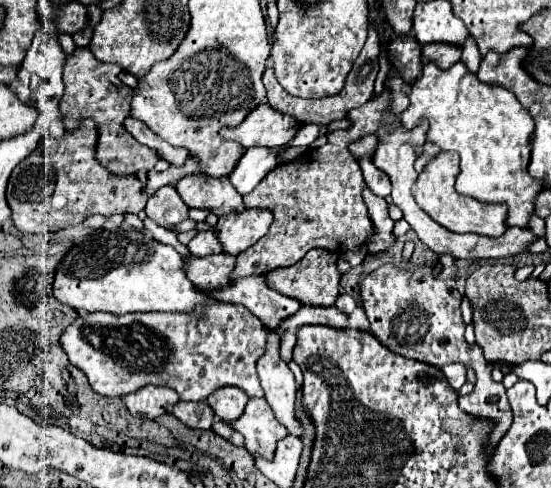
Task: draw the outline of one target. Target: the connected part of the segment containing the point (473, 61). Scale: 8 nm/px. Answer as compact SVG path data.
M469 35L469 39L465 41L465 45L463 45L463 57L461 57L473 71L477 71L479 69L479 63L481 63L481 53L479 53L479 49L477 49L477 43L475 43L475 39Z

